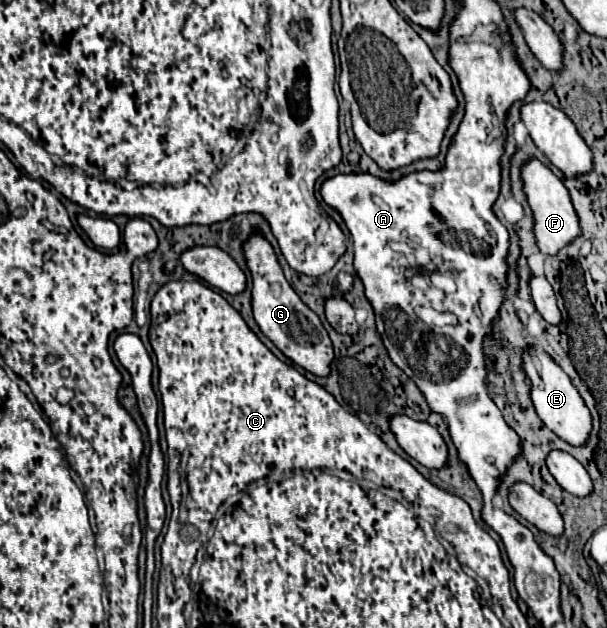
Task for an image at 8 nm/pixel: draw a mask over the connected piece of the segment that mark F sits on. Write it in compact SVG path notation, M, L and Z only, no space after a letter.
M530 159L528 165L522 169L524 191L528 195L528 203L534 211L534 235L538 247L544 255L556 255L560 249L570 245L580 235L580 217L572 205L570 193L564 183L538 159Z

